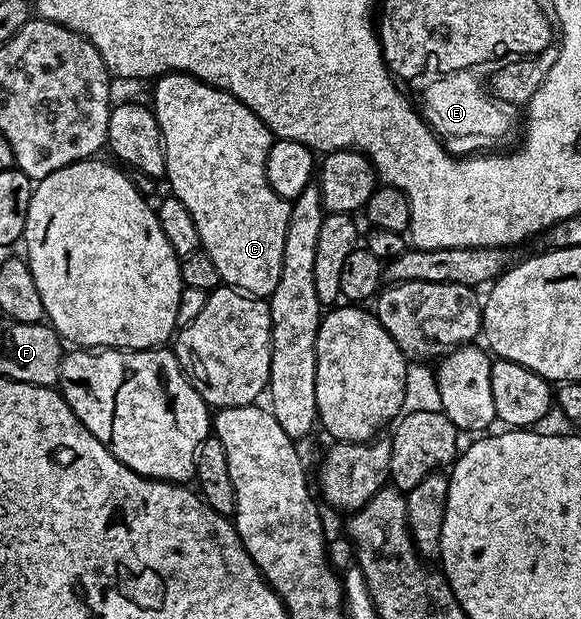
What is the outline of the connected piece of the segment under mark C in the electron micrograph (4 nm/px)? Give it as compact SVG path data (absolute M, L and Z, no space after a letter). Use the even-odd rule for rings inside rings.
M160 75L153 86L155 92L149 103L161 129L167 166L165 183L171 186L170 194L176 195L181 205L189 209L189 217L197 224L201 249L213 257L220 280L237 291L269 297L277 289L277 281L281 281L285 229L289 229L291 212L291 203L273 193L265 177L265 161L273 142L270 129L240 99L192 75Z

